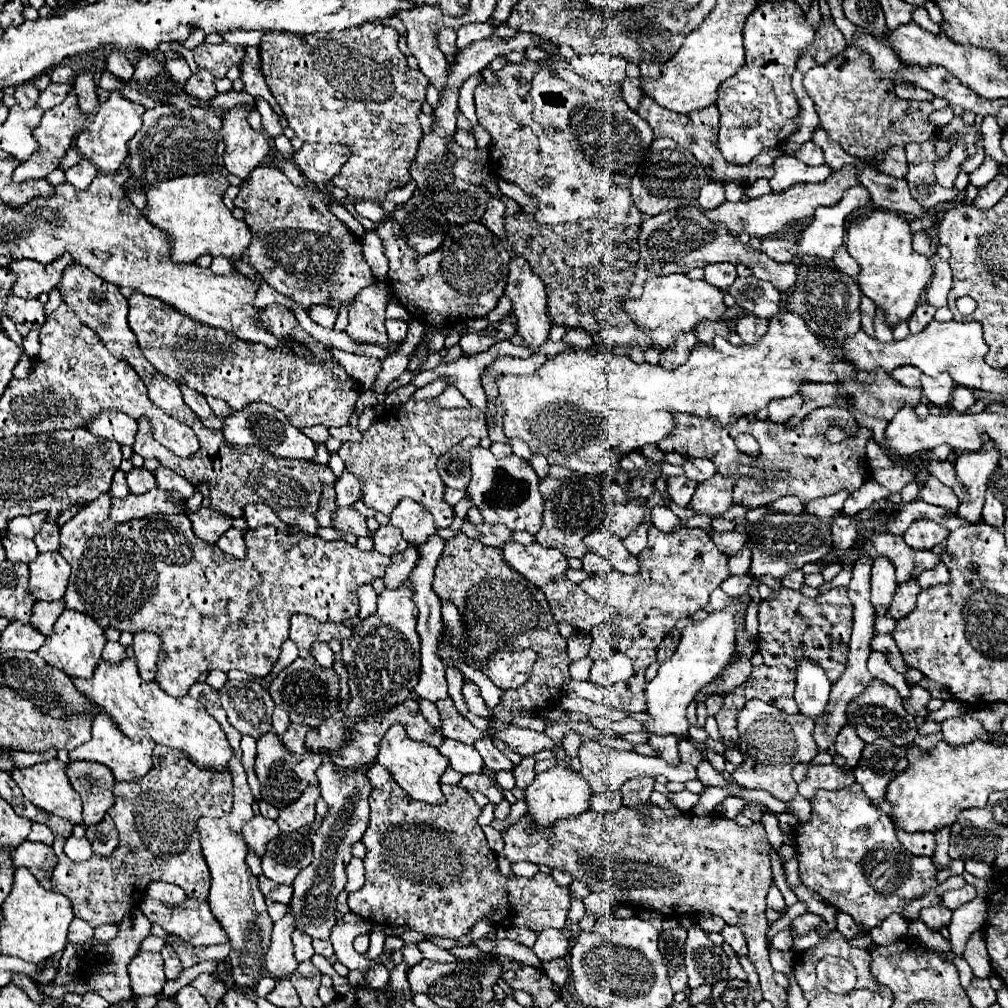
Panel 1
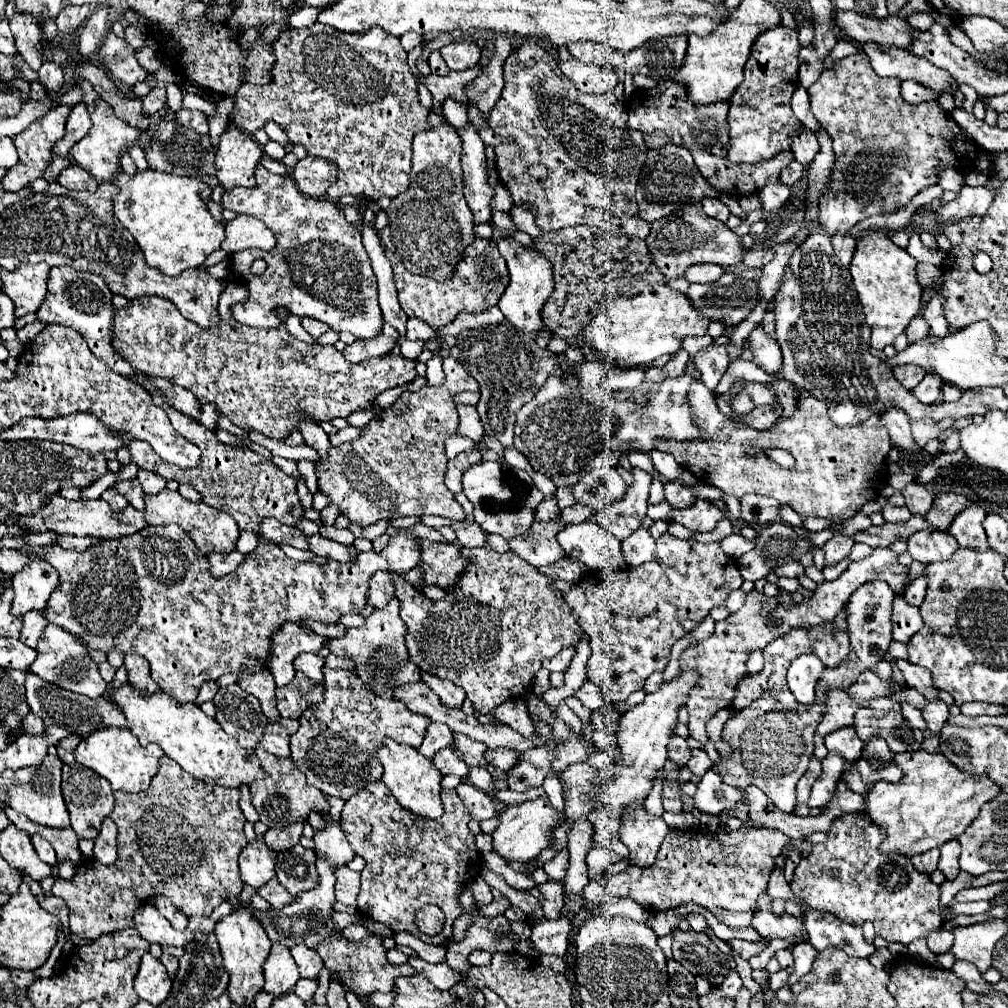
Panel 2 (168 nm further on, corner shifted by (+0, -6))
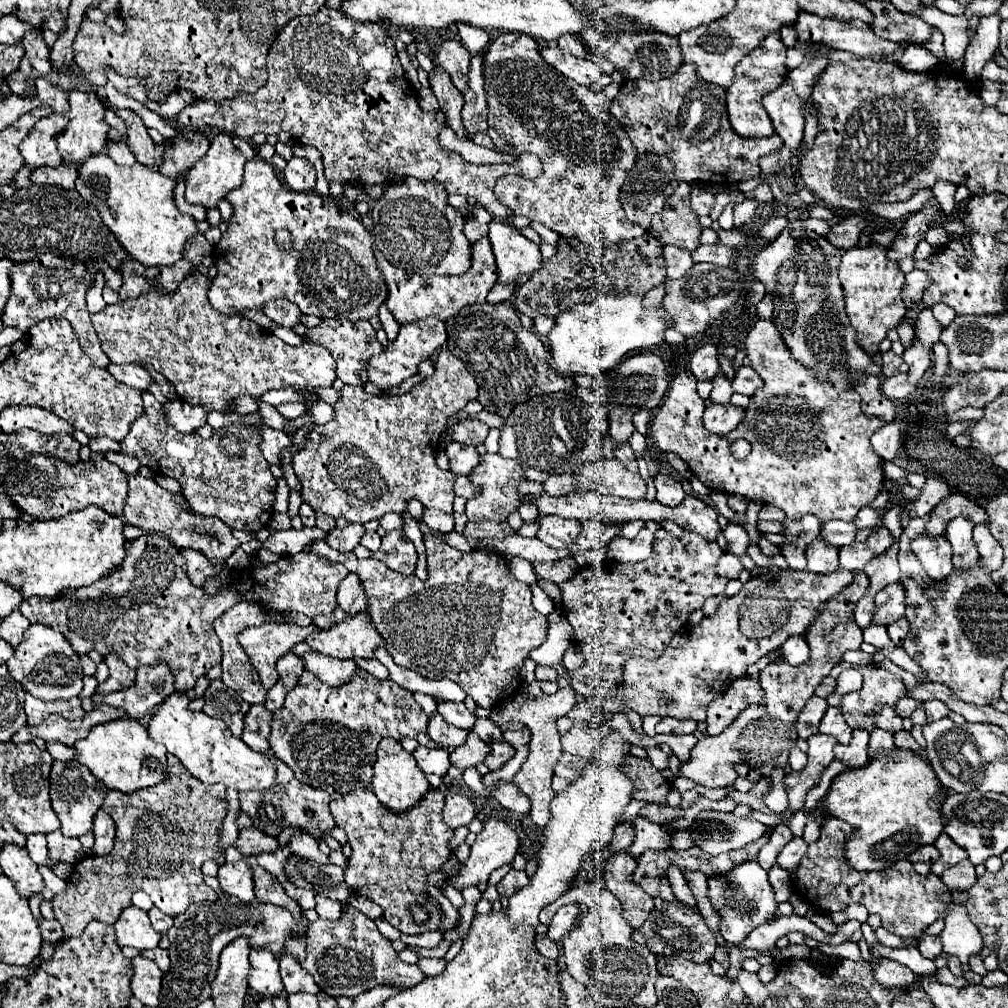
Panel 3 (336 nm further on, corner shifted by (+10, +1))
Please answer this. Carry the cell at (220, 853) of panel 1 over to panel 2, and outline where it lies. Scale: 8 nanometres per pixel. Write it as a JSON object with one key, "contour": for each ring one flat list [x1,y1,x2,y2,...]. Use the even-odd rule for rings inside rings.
{"contour":[[232,900,232,904,234,904,234,912,216,924,214,934,220,944,224,966,230,974,230,984,226,992,234,1004,250,1006,256,994,262,992,262,986,264,986,262,966,264,966,264,960,268,958,272,942,268,940,268,936,264,934,264,928,260,926,260,922,256,922,256,918,252,918,244,908,238,908,236,900]]}

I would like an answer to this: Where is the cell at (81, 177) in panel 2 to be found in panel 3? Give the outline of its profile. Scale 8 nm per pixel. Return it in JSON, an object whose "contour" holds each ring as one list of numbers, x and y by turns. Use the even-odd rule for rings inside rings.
{"contour":[[60,163,56,167,38,167,32,173,34,185,56,185,64,189,74,189,74,183,78,179,78,167,72,163]]}

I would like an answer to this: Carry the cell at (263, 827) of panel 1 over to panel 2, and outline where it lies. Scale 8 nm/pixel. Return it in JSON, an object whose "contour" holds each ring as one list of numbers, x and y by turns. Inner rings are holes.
{"contour":[[262,838,250,842,240,854,240,878,246,886,262,888,268,880,274,878,276,854,264,846]]}

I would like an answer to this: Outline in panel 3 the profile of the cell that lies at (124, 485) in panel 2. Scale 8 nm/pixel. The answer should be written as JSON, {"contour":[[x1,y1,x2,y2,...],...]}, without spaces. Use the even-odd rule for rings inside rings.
{"contour":[[34,457,26,467,14,469,6,477,2,489,26,515,34,519,60,519,70,511,78,511,88,505,98,505,110,515,122,517,128,495,126,473,106,459,96,463,80,461,78,465,62,465,62,461,50,461,50,457]]}

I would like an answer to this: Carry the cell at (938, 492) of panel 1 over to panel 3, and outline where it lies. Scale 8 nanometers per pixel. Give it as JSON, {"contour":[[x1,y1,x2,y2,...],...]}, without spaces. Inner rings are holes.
{"contour":[[952,493,948,497,944,497,934,509,932,513,928,515,928,523,926,523,926,531,930,535,942,535,946,531,946,525,958,517,958,515,964,515,968,517,970,521,974,523,986,523,988,517,986,517,986,511,982,507,978,507,976,503,972,503,970,499,966,499,964,495,960,493]]}

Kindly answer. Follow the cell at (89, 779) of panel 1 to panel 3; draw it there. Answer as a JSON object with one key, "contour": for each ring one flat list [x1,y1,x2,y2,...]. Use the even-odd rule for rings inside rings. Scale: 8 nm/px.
{"contour":[[78,759,70,761,54,761,52,763,52,773,50,773,50,799,52,799,52,809,60,817,62,823,62,833,66,837,80,837,92,829,92,819,94,813,100,809,108,789,98,781,86,765,82,765]]}

